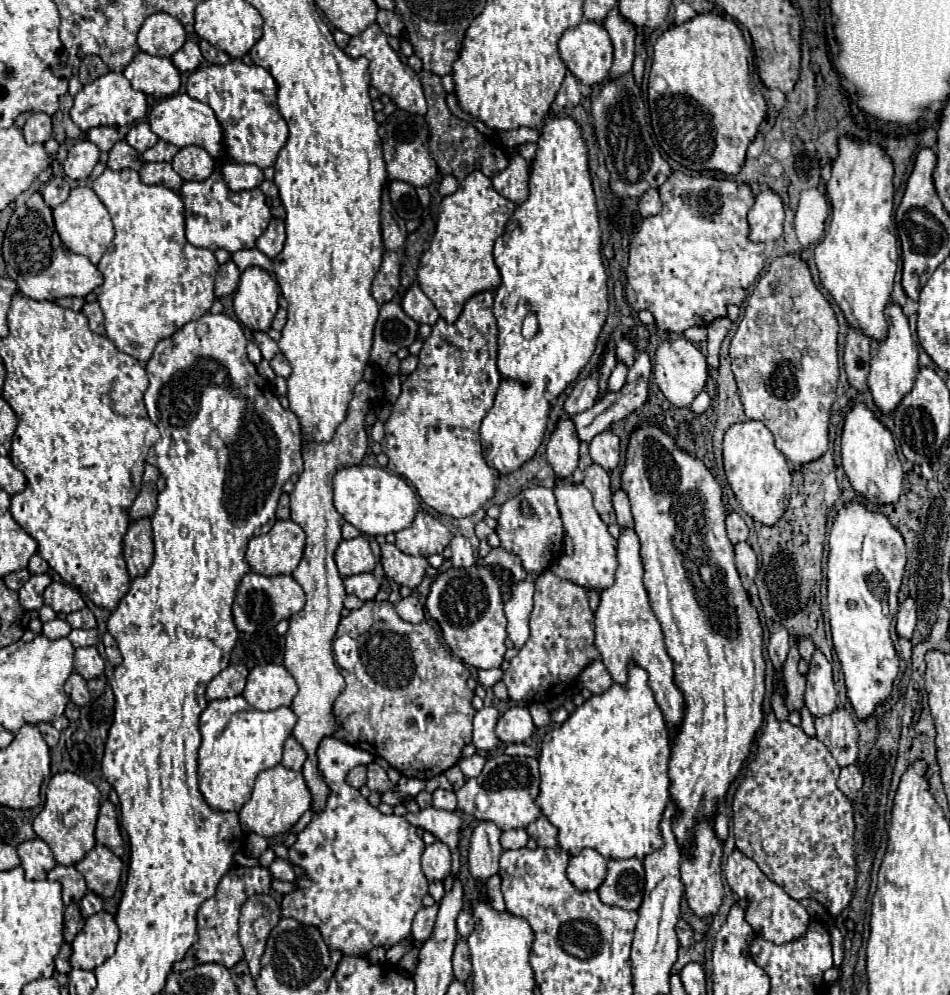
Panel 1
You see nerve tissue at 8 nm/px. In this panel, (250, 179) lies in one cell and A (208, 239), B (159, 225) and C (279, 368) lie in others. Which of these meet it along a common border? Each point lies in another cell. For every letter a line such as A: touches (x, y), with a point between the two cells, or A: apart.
A: touches (233, 190)
B: apart
C: apart

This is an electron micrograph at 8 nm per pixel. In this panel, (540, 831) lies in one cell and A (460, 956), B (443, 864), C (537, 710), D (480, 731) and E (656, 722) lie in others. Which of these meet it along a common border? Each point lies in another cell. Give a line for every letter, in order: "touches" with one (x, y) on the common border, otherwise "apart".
A: apart
B: apart
C: apart
D: apart
E: touches (554, 825)

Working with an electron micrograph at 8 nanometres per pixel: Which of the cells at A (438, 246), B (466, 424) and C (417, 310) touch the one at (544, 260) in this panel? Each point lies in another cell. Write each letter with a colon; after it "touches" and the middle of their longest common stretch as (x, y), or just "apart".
A: touches (493, 247)
B: touches (496, 390)
C: apart

